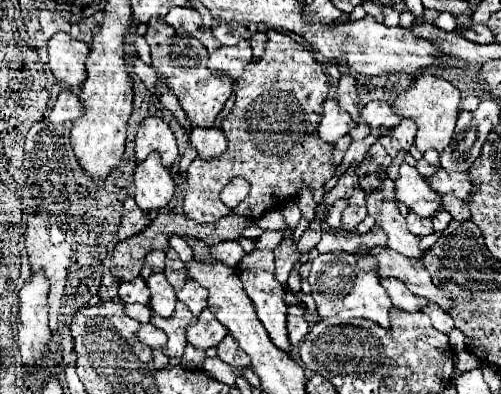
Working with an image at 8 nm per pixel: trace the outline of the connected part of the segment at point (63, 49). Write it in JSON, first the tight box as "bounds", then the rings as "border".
{"bounds":[48,32,90,88],"border":[[[58,32],[48,40],[48,56],[50,56],[50,70],[54,76],[68,86],[76,88],[86,80],[86,58],[90,48],[74,40],[66,32]]]}

